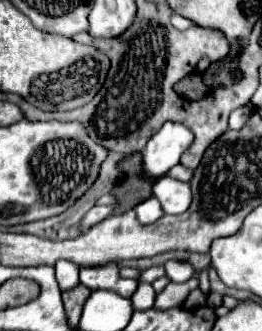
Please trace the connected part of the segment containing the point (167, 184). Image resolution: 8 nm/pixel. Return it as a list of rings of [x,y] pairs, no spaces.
[[[167,176],[153,184],[153,196],[161,202],[165,214],[183,214],[191,204],[189,182],[179,182]]]

